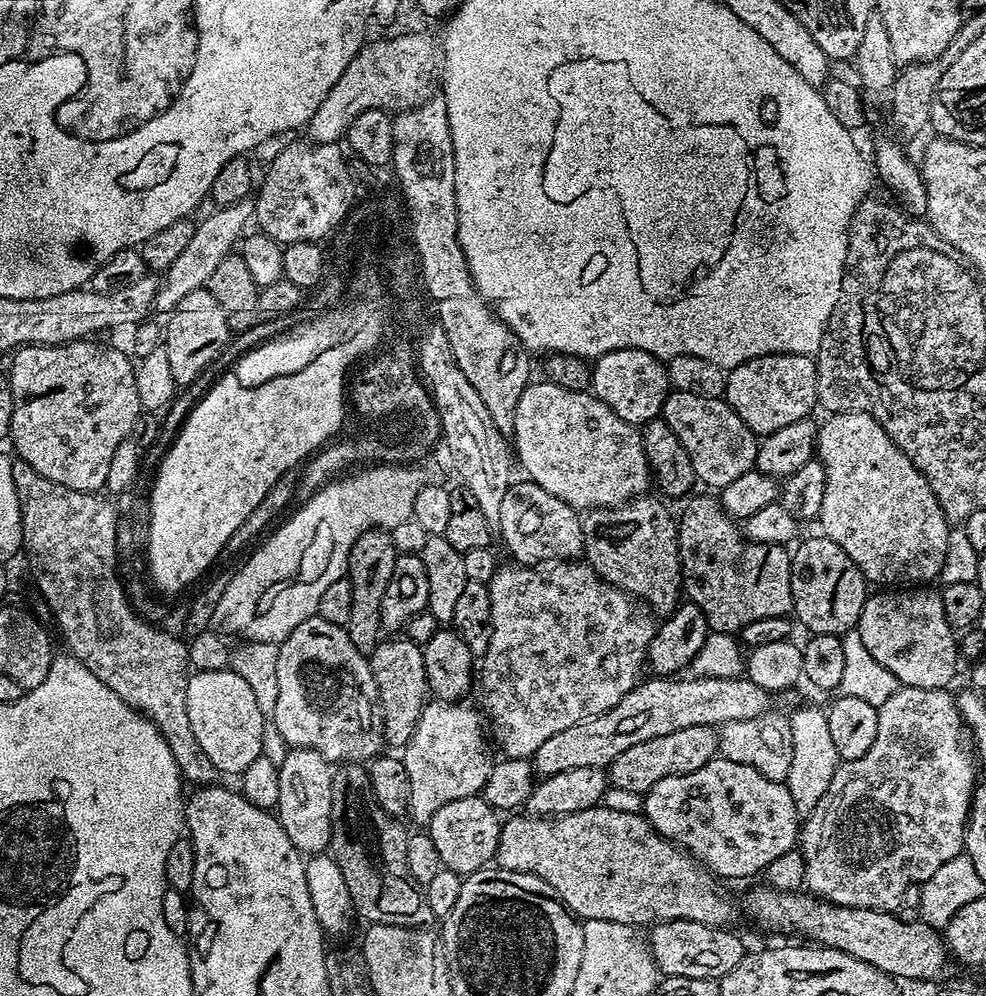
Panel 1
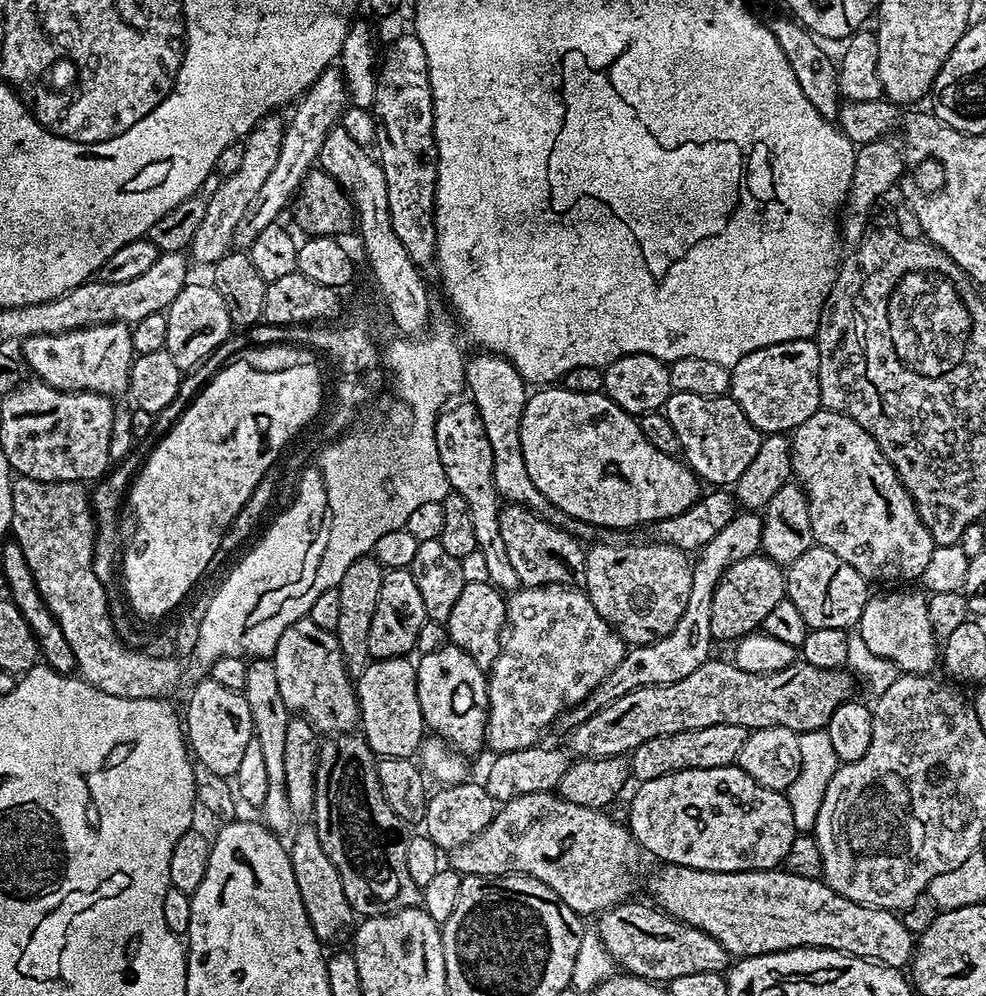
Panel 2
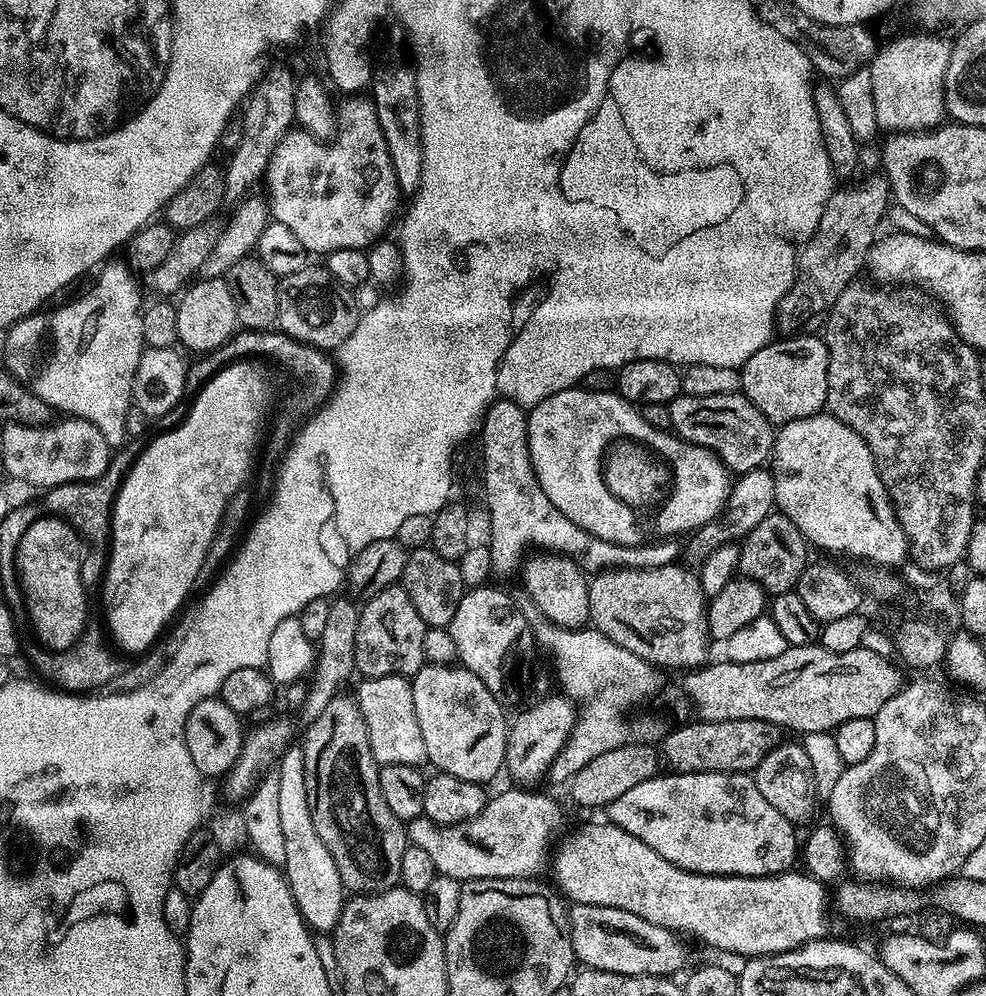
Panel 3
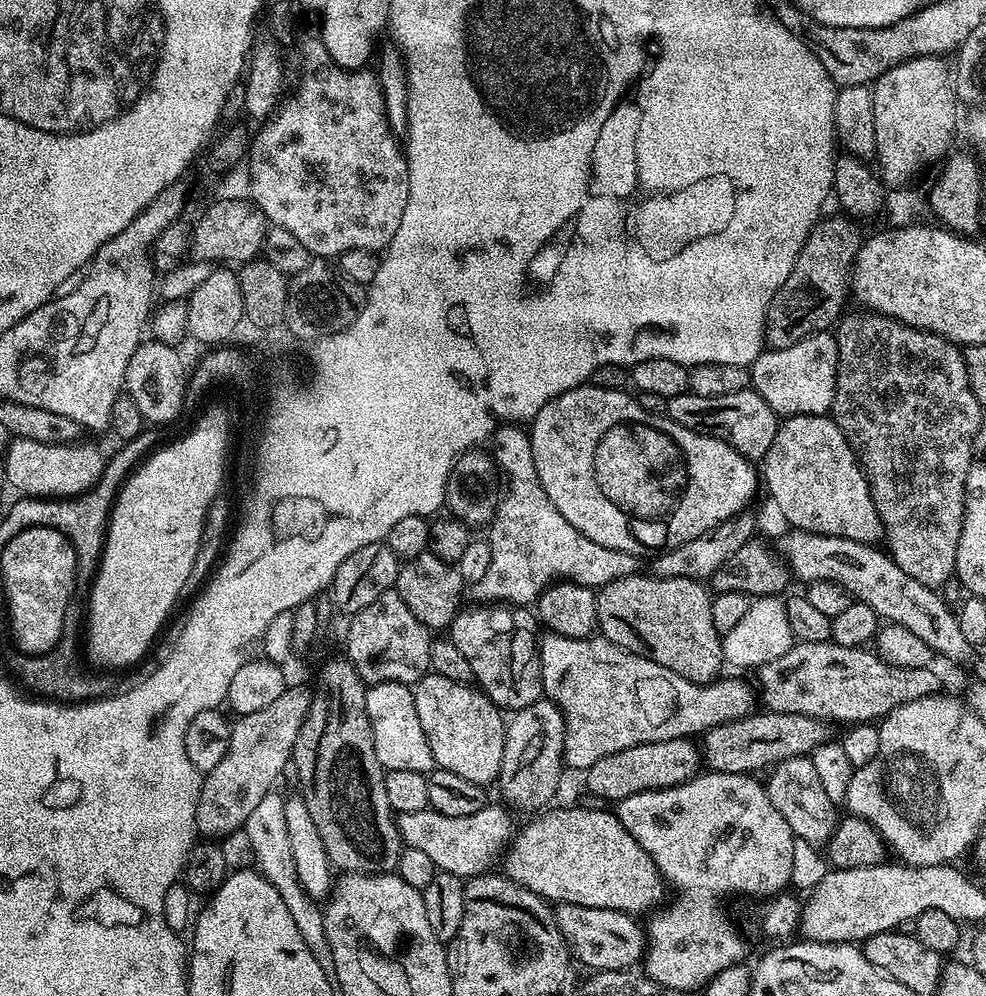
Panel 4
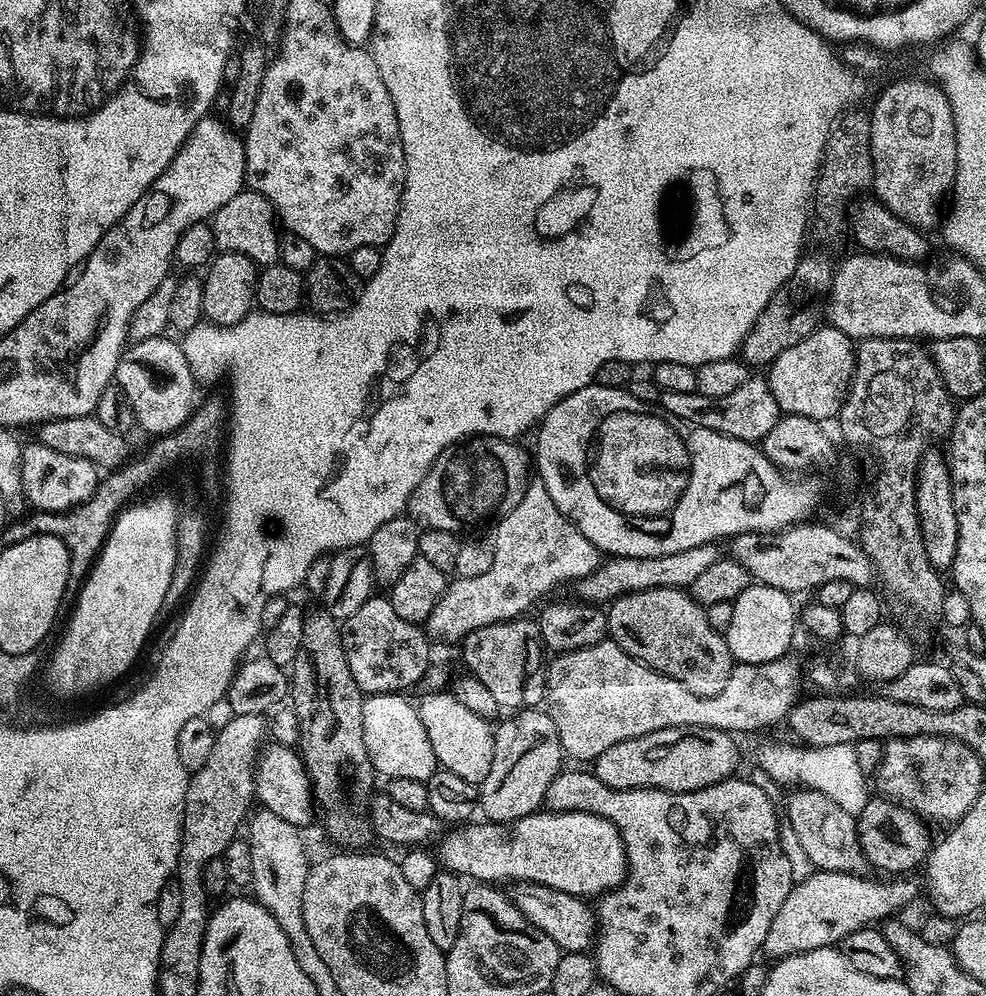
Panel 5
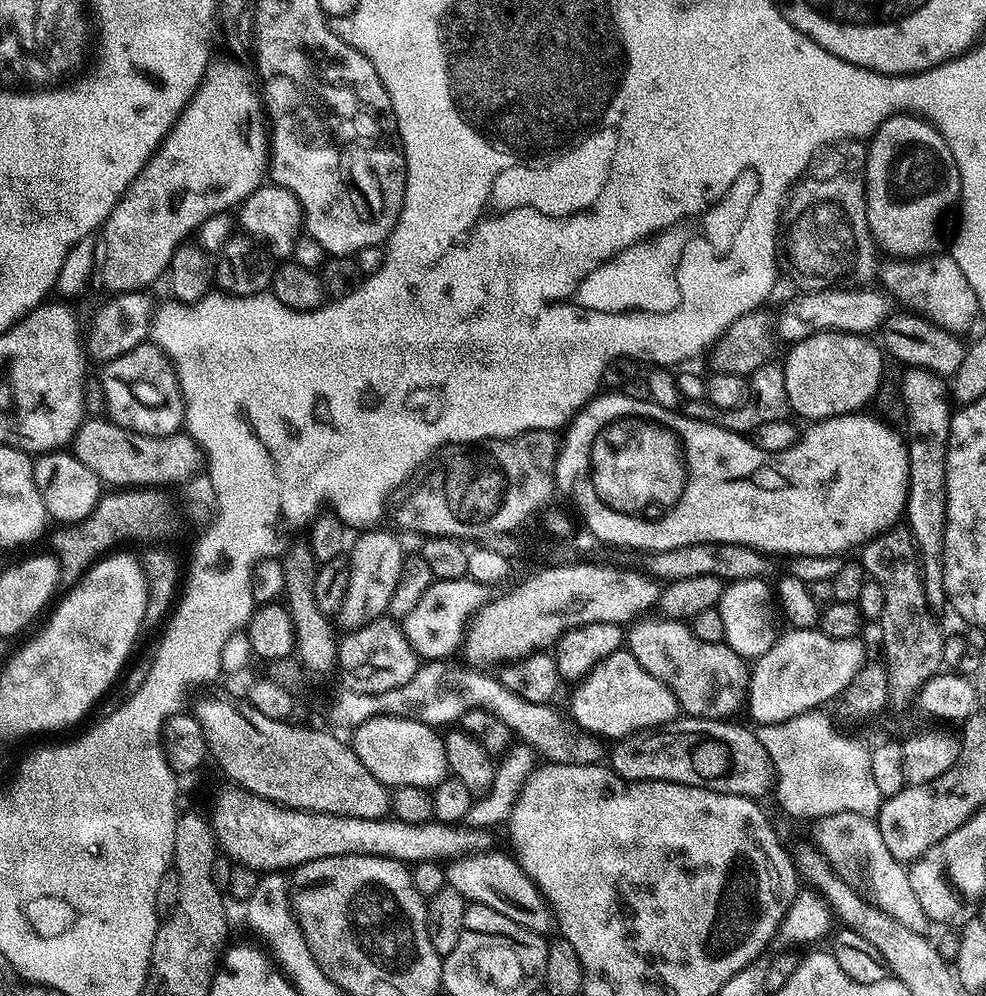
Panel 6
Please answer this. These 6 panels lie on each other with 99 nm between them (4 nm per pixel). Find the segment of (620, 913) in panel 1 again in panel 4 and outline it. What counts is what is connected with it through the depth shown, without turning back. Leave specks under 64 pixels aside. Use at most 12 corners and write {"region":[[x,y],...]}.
{"region":[[430,807],[396,816],[407,847],[439,871],[487,873],[512,842],[512,812]]}

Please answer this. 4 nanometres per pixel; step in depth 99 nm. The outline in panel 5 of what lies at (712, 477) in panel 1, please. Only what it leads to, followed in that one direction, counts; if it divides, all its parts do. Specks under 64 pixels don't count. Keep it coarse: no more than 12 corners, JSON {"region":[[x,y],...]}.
{"region":[[763,375],[734,394],[661,392],[688,424],[756,444],[782,415]]}

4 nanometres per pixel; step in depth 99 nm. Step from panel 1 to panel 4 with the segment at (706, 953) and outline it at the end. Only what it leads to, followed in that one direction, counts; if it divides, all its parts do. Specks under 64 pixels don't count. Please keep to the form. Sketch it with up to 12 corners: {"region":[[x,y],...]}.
{"region":[[556,904],[569,953],[588,970],[641,963],[637,917]]}

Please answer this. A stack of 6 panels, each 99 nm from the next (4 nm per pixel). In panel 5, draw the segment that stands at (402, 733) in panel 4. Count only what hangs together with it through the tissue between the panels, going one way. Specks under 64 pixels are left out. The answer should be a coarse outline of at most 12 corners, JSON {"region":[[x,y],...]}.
{"region":[[407,695],[364,697],[362,738],[381,777],[438,770]]}

